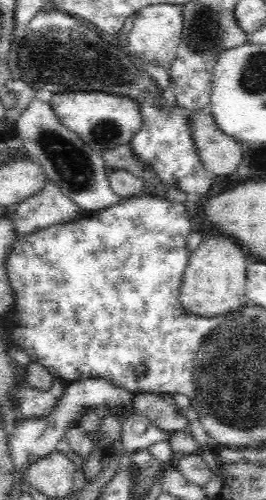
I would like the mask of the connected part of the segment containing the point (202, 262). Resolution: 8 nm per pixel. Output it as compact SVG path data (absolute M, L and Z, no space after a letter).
M229 237L203 239L197 249L191 251L183 283L179 291L181 305L187 313L199 317L221 317L221 313L247 305L247 255L241 245Z

